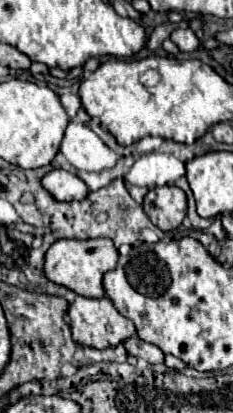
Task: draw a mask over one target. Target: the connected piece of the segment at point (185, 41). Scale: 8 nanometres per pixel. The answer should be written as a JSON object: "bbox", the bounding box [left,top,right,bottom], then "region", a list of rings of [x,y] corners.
{"bbox":[170,28,198,52],"region":[[[176,28],[172,34],[170,34],[170,40],[182,50],[182,52],[192,52],[198,48],[198,38],[196,34],[190,30],[190,28]]]}

